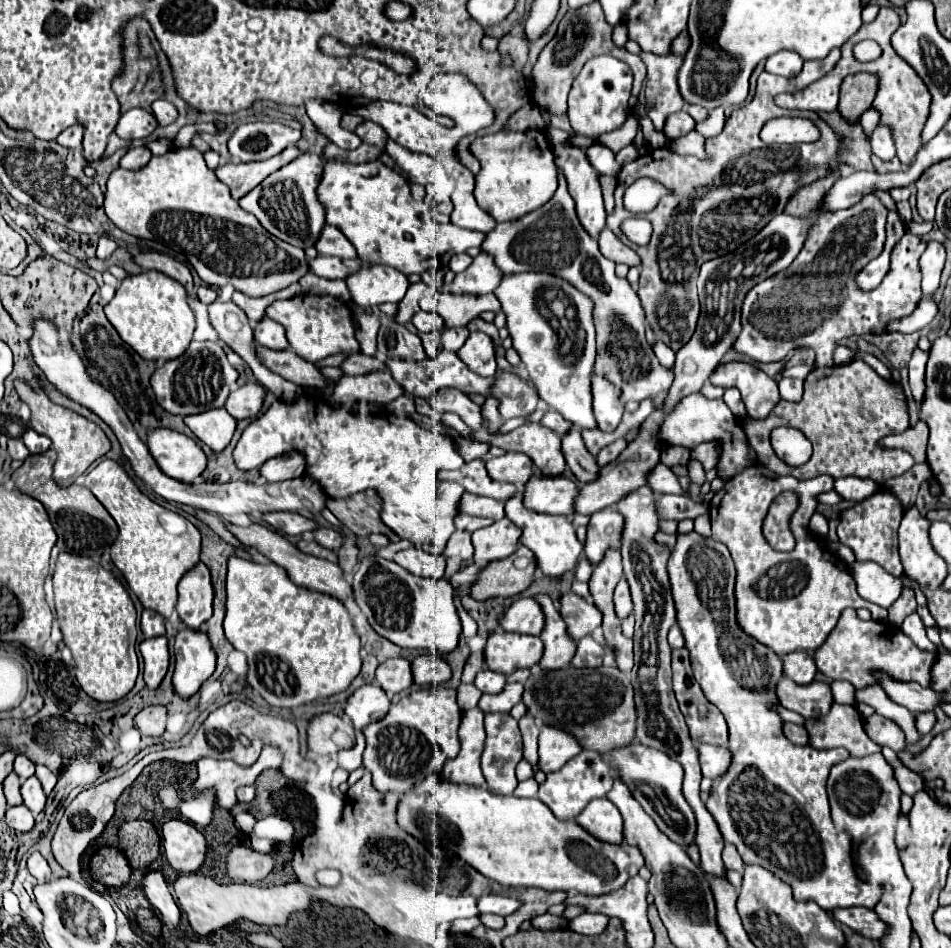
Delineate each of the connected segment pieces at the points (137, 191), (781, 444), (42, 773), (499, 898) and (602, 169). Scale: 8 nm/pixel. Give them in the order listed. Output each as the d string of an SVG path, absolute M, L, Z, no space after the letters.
M171 147L165 155L151 157L149 163L137 171L117 167L107 179L103 207L107 217L119 229L141 239L163 243L175 253L185 253L187 261L209 287L221 289L223 285L233 285L237 291L249 297L263 297L285 289L291 283L297 283L305 273L309 273L309 261L305 259L305 251L273 237L251 213L243 211L239 203L231 197L229 187L221 183L215 173L205 165L203 153L193 147Z
M775 427L775 431L771 431L771 447L775 455L791 467L799 467L811 457L809 439L793 427Z
M37 765L37 769L35 769L35 777L41 781L43 791L49 795L49 793L53 791L55 783L57 783L57 777L55 777L47 767L43 767L43 765Z
M483 895L477 901L477 907L479 907L479 913L481 915L495 913L495 915L507 917L507 915L515 913L521 907L521 903L519 903L519 899L507 897L507 895Z
M593 143L585 149L589 163L593 163L595 171L601 175L617 175L621 171L621 165L615 161L615 155L601 143Z

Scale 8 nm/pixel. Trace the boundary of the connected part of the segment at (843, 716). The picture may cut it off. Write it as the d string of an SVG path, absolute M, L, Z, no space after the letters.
M833 703L829 715L823 719L809 721L805 725L809 731L809 745L815 749L833 749L845 747L853 757L863 757L871 753L879 753L881 747L869 739L863 729L863 719L851 705Z

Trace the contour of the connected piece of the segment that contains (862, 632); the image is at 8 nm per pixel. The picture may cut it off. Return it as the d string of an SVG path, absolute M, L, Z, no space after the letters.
M845 609L839 617L835 631L827 637L823 647L815 651L815 661L819 671L829 679L845 679L857 689L879 685L877 673L885 673L895 681L915 681L923 687L931 683L931 663L935 663L933 651L919 651L919 647L899 631L897 625L879 621L861 621L855 609Z

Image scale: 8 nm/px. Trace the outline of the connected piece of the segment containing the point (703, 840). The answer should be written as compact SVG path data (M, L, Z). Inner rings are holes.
M641 487L629 497L617 503L617 511L625 517L625 531L623 531L623 573L631 587L631 597L635 603L635 667L631 671L631 685L635 689L635 703L637 703L637 739L643 745L655 747L667 753L671 759L677 759L685 769L683 779L683 795L691 805L695 819L697 819L697 835L695 843L701 853L701 871L709 875L725 877L725 867L721 861L723 851L723 835L707 811L705 803L699 797L699 783L701 783L701 769L699 769L699 749L693 745L683 713L679 711L675 693L671 689L671 647L667 643L669 629L677 623L675 619L675 603L671 599L671 583L667 579L667 559L671 557L671 547L661 545L655 541L659 533L659 515L653 507L653 499L657 495L651 487Z

